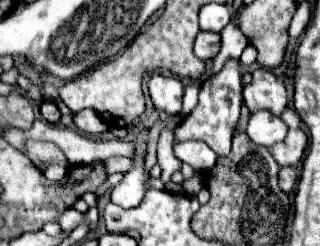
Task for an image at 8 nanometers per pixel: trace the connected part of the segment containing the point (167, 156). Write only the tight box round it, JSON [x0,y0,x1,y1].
[158,124,182,184]

